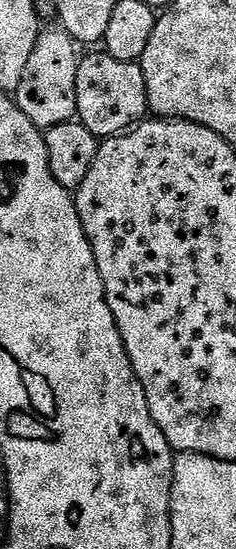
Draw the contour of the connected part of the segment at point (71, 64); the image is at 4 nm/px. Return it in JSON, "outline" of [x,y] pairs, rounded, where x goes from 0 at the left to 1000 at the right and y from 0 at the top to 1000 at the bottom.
{"outline":[[[271,53],[157,56],[136,102],[119,102],[119,118],[85,144],[85,160],[68,168],[68,184],[85,204],[136,219],[165,237],[191,240],[237,233],[237,226],[309,222],[331,213],[322,146],[339,111],[335,78]]]}

